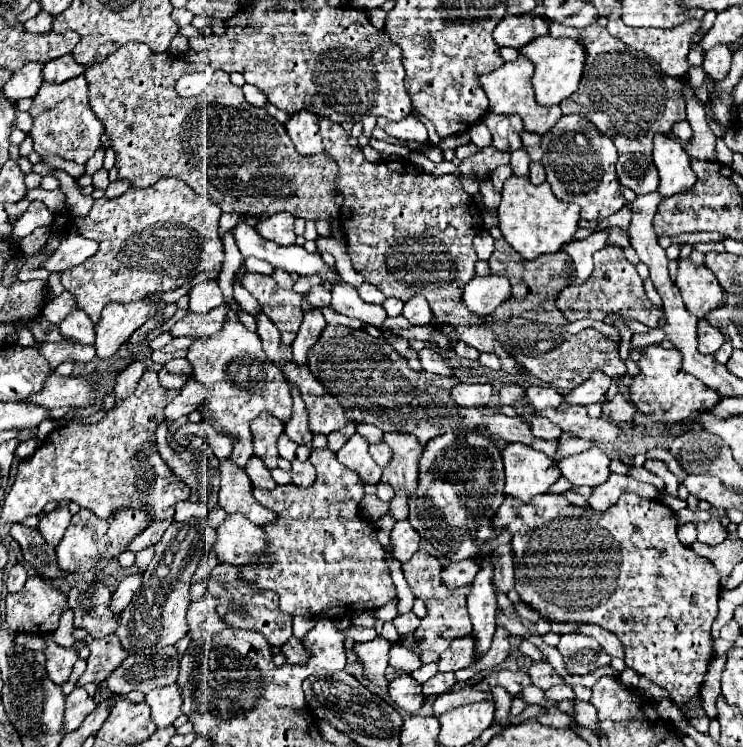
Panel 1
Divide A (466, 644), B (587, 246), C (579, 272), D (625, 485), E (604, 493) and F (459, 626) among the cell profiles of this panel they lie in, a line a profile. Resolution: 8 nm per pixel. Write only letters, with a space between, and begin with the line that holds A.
A
B C
D E
F

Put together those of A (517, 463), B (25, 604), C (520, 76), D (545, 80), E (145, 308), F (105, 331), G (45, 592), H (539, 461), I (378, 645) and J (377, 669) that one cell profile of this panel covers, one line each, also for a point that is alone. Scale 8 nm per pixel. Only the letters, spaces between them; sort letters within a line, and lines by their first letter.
A H
B G
C
D
E F
I J

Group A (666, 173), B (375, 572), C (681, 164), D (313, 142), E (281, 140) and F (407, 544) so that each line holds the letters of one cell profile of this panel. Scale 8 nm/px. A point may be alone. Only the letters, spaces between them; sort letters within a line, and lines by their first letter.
A C
B
D
E
F

